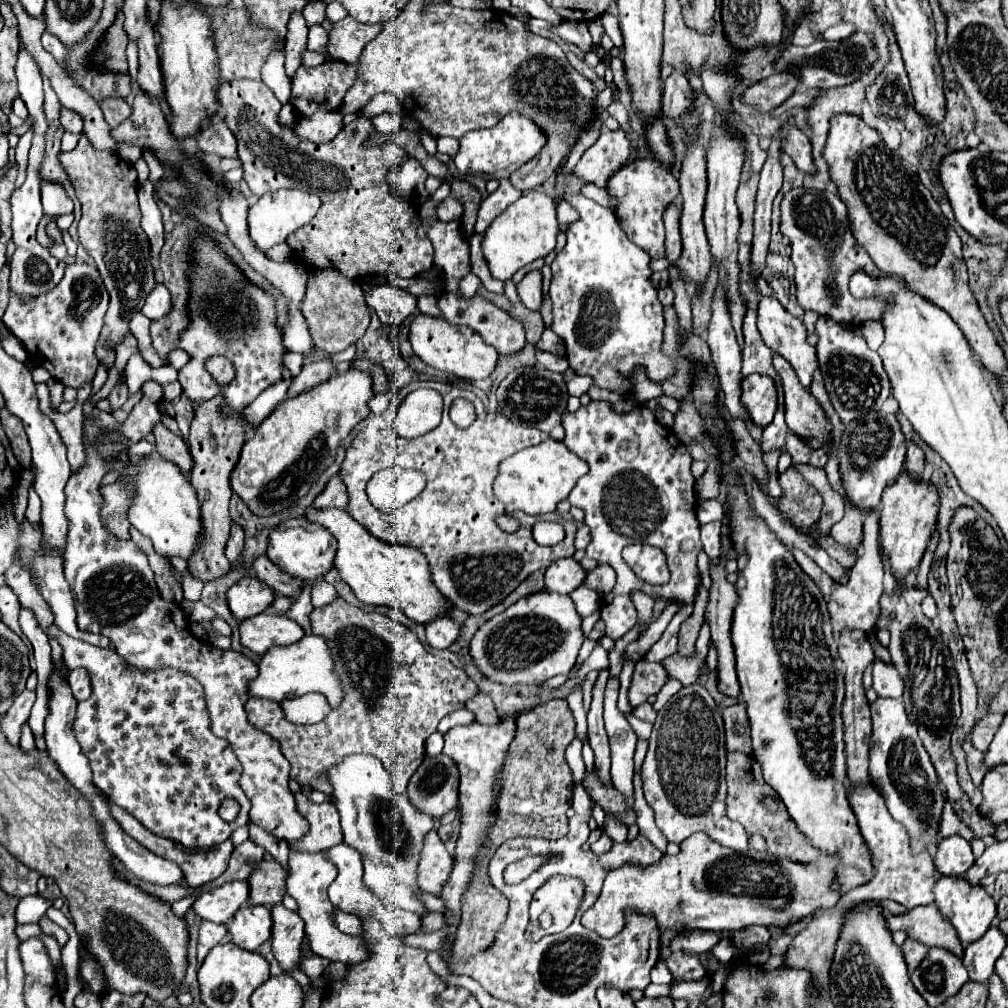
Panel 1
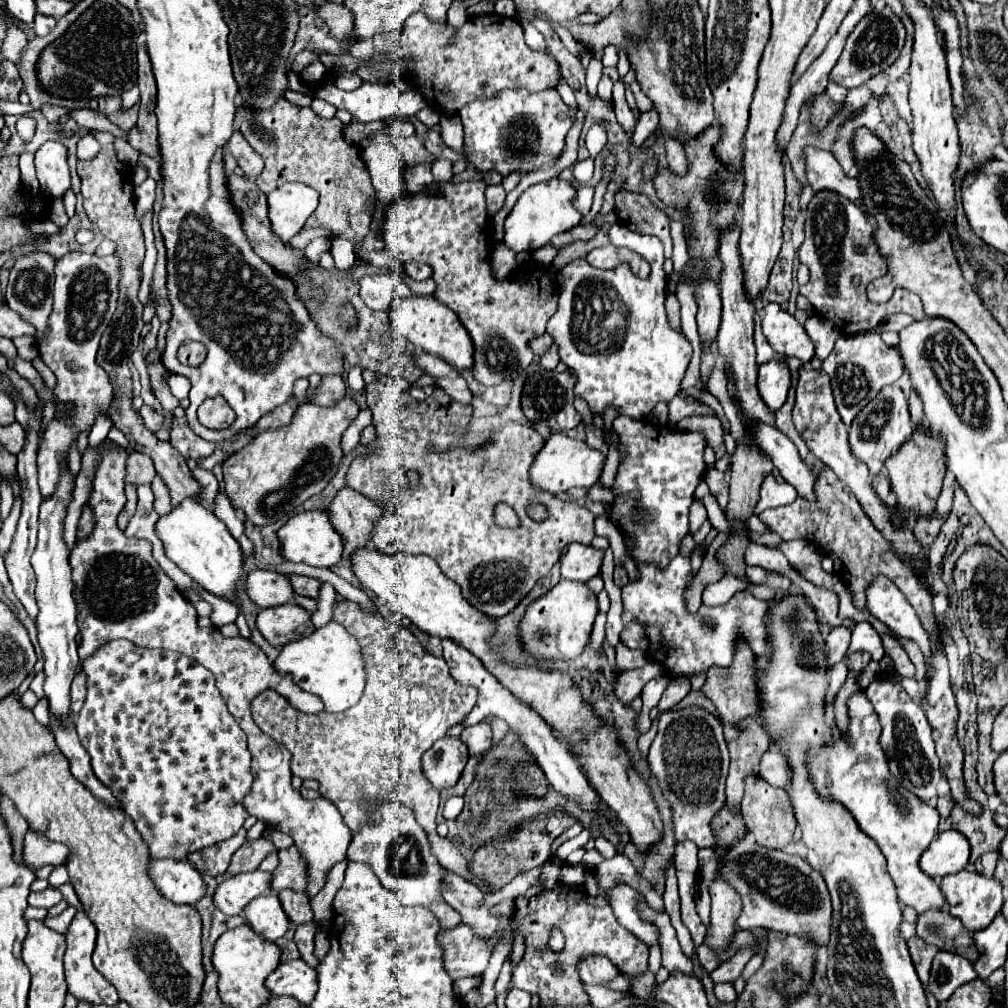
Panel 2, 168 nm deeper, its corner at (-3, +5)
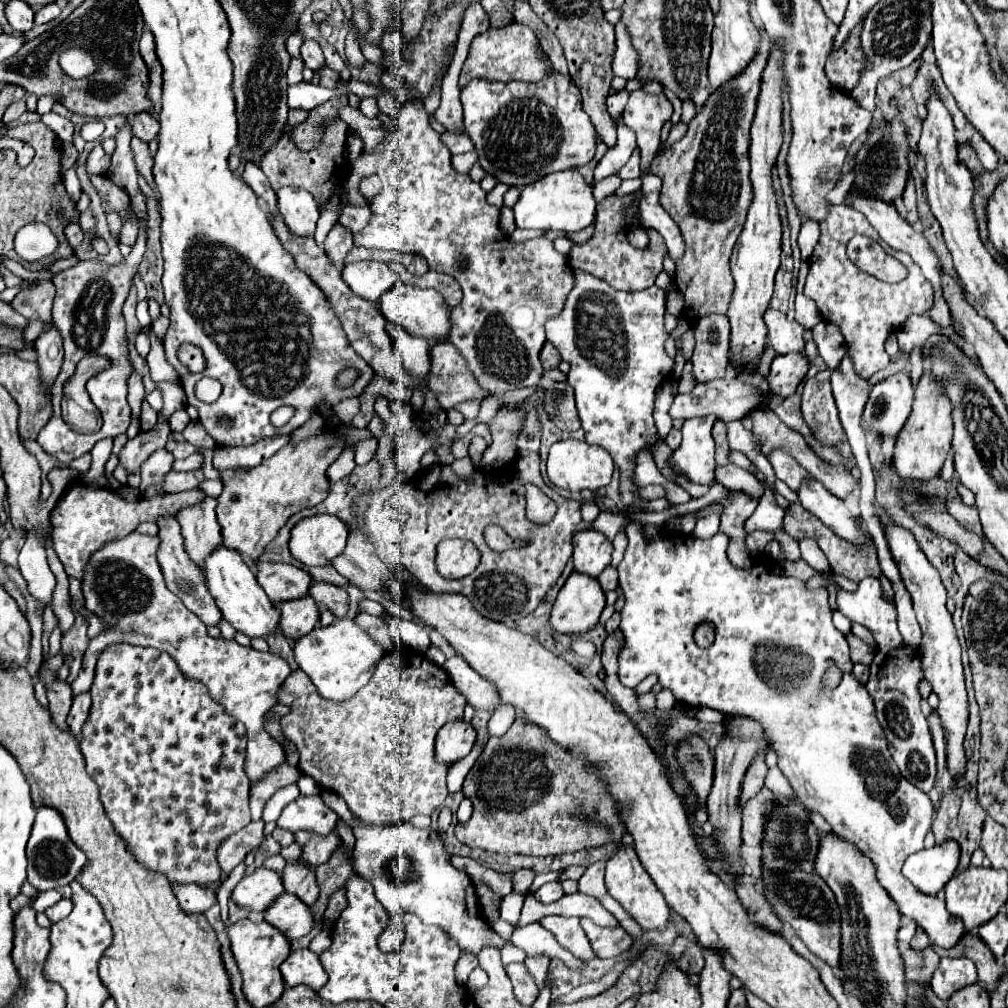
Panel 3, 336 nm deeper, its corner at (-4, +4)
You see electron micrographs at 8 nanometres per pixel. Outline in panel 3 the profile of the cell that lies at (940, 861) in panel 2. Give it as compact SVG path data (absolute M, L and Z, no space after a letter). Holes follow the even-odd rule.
M947 841L931 849L923 849L907 857L903 865L903 875L913 883L913 887L925 895L937 895L945 883L955 875L959 863L959 845Z

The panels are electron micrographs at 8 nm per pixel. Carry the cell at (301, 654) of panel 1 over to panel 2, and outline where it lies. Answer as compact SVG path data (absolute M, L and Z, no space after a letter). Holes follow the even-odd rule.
M328 622L316 628L310 636L286 644L274 660L274 670L282 676L290 676L296 686L322 698L326 712L344 712L352 708L364 692L364 662L360 646L340 624Z

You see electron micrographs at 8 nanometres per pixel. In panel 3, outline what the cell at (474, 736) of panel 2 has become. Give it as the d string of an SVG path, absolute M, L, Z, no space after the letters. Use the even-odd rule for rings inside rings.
M501 705L493 713L493 717L489 721L489 735L503 735L503 733L507 733L507 729L513 725L515 717L517 717L517 711L511 705Z

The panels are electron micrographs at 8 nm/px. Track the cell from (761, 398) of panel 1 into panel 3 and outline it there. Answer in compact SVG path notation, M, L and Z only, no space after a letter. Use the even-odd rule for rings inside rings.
M805 351L775 357L771 365L771 373L767 377L769 389L781 399L793 395L797 385L807 375L807 369L809 369L809 359Z

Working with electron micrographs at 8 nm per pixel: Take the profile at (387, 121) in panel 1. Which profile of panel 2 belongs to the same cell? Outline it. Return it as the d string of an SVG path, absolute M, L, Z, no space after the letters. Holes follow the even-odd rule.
M290 74L288 76L288 88L296 90L296 92L302 92L302 94L310 94L310 96L322 98L322 100L334 104L338 110L348 110L352 114L352 120L358 122L358 124L366 124L366 122L372 122L372 120L400 120L400 118L408 118L408 116L414 116L416 112L420 112L426 106L426 100L424 100L424 96L418 90L402 92L402 90L398 90L396 84L364 82L356 90L346 92L346 90L336 88L334 84L324 84L320 88L308 88L298 78L298 74Z

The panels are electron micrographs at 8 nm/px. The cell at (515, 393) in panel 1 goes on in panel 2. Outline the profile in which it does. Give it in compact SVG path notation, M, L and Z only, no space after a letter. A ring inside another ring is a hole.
M538 370L528 374L524 388L522 388L522 398L520 406L524 416L534 424L544 424L550 426L552 432L566 432L570 428L576 428L582 420L582 416L574 408L574 374L570 370L566 372L556 372L556 370Z

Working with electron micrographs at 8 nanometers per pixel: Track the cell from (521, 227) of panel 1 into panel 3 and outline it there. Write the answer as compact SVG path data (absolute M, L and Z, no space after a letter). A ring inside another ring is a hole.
M565 169L551 173L531 185L527 185L513 207L515 223L521 229L543 229L543 231L581 231L595 221L595 199L591 193L591 185L583 179L577 169Z

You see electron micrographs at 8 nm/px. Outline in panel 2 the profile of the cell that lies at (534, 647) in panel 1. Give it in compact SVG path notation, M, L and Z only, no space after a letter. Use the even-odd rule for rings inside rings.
M560 580L548 594L528 604L526 614L518 624L522 652L534 658L548 658L548 660L578 658L588 644L596 614L598 614L596 596L586 588L586 584Z

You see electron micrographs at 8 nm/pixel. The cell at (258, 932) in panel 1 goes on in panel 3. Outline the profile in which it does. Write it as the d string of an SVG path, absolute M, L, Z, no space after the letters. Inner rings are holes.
M285 893L271 905L271 909L265 911L265 921L275 925L285 937L299 939L311 933L315 917L309 905L305 905L297 895Z

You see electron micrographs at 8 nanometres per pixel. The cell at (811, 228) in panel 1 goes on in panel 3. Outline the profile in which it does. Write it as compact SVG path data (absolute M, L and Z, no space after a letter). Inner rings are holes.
M831 205L827 219L821 223L821 239L809 259L805 295L817 303L825 321L841 329L847 343L847 351L853 361L853 369L857 369L857 373L869 379L873 373L881 371L891 361L885 351L887 337L895 333L909 315L925 315L933 307L933 289L929 281L925 281L919 265L913 263L907 253L895 251L889 245L885 247L885 251L903 261L903 265L909 269L909 277L905 281L889 285L861 271L849 261L845 253L847 243L855 235L865 235L873 237L875 241L881 241L881 237L877 237L877 231L871 231L871 225L869 221L865 221L863 213L857 213L847 205Z

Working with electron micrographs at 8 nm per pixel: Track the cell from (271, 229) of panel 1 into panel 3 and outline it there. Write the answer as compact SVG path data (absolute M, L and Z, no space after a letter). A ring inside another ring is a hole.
M283 187L277 191L279 213L293 235L313 235L319 219L319 207L313 195L299 187Z

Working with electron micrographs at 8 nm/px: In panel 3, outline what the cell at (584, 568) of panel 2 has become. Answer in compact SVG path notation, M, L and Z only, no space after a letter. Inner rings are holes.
M593 527L577 531L573 537L573 547L575 571L597 577L611 563L613 545L603 533Z

